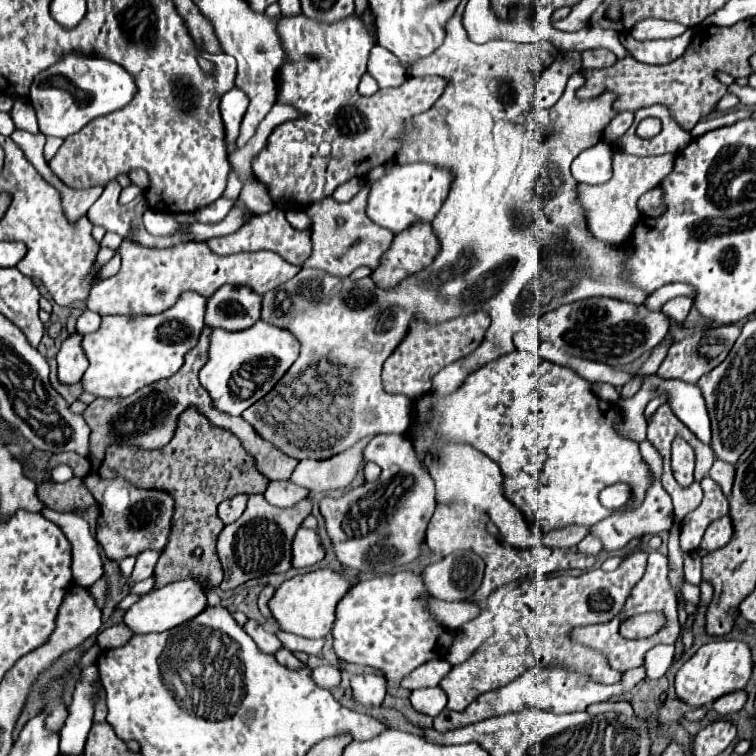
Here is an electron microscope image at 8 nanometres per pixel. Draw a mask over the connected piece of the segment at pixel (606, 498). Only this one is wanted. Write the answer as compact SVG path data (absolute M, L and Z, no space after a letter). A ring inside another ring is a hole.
M613 484L613 486L609 486L607 490L603 490L603 492L599 494L599 498L601 498L601 504L603 504L607 510L611 510L611 512L623 510L623 508L629 504L631 488L629 488L629 484Z

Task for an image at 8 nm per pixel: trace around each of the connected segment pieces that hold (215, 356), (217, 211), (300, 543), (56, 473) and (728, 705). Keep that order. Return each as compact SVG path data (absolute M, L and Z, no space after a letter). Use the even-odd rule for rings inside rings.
M257 320L251 328L229 332L215 328L211 334L209 362L199 372L201 386L213 398L213 406L225 414L241 416L251 404L261 400L289 370L299 356L299 340L279 326Z
M237 198L237 200L217 200L217 202L213 202L211 206L203 208L201 214L195 214L195 220L197 220L197 222L203 222L203 224L221 222L235 204L239 204L239 198Z
M301 528L295 534L293 542L293 568L305 568L315 566L325 558L325 550L319 542L319 536L311 528Z
M57 464L51 474L53 474L55 482L67 482L67 480L73 478L73 470L67 464Z
M739 690L739 692L731 692L731 694L725 694L723 698L715 700L713 708L721 714L721 716L727 716L727 714L733 714L733 712L739 712L747 702L747 692L745 690Z

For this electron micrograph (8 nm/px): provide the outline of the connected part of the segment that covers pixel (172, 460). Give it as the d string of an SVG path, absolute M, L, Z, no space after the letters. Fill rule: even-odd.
M187 408L179 420L169 444L157 450L141 450L135 446L109 446L99 468L103 478L127 478L139 488L165 490L175 498L175 514L171 538L161 552L155 568L155 588L167 586L175 580L197 578L205 574L215 588L223 580L223 568L215 552L215 542L223 530L223 522L217 516L217 506L235 494L263 494L269 480L259 474L255 458L245 452L241 442L227 430L213 426L197 408ZM201 546L203 556L195 558L191 552Z

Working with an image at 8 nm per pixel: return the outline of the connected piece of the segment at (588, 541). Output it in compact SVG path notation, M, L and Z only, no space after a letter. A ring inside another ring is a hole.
M585 536L585 538L579 542L577 548L579 548L579 552L583 552L583 554L599 554L601 548L603 548L603 544L601 544L601 540L595 538L595 536Z

